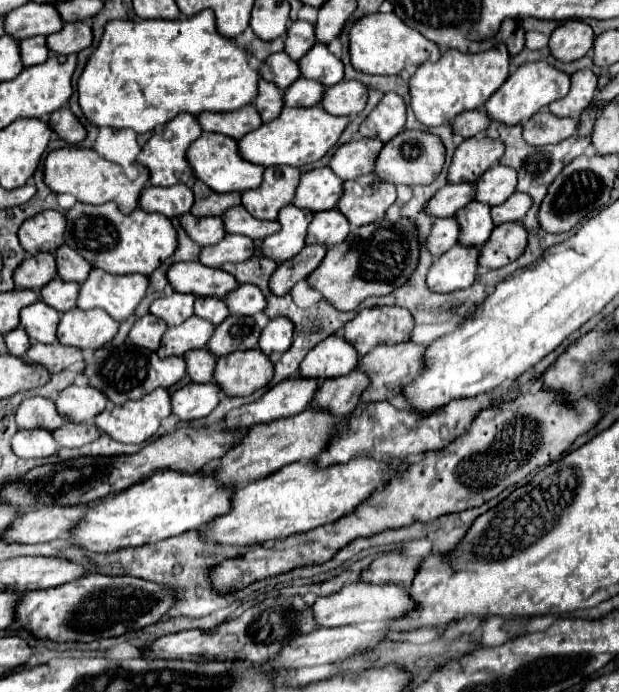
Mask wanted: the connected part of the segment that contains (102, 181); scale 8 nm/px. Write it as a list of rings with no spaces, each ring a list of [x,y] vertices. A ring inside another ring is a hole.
[[[64,147],[64,149],[52,151],[46,157],[46,161],[44,161],[44,181],[54,193],[72,193],[78,201],[94,203],[94,205],[114,201],[122,213],[130,213],[138,207],[140,193],[142,193],[144,185],[150,181],[150,171],[144,165],[134,163],[134,167],[138,169],[138,177],[128,179],[124,175],[124,169],[118,163],[112,163],[112,161],[100,157],[94,149]]]

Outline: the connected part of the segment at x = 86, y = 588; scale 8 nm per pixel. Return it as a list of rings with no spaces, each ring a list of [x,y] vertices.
[[[88,573],[82,579],[64,583],[54,589],[46,591],[32,591],[22,595],[18,601],[18,623],[30,631],[34,631],[36,637],[46,637],[52,641],[94,641],[98,637],[118,637],[126,635],[130,631],[144,629],[146,625],[158,623],[170,607],[174,607],[174,587],[162,587],[162,583],[150,583],[138,577],[130,575],[100,575],[100,573]]]

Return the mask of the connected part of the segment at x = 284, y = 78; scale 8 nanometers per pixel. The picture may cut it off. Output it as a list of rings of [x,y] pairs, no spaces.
[[[284,51],[282,53],[274,53],[266,59],[264,67],[260,69],[260,75],[278,85],[282,91],[288,89],[296,79],[302,77],[302,73],[298,73],[298,63],[292,61]]]

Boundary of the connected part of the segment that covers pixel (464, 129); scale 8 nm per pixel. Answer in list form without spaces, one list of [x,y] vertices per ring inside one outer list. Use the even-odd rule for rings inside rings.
[[[472,109],[472,111],[464,111],[462,115],[458,115],[452,123],[454,127],[454,133],[458,133],[460,137],[468,139],[468,137],[474,137],[478,133],[484,133],[490,125],[492,119],[486,115],[484,109]]]

